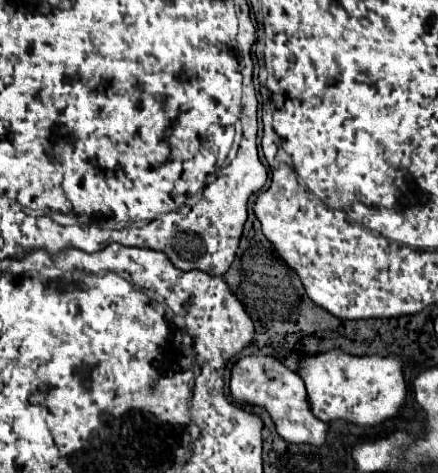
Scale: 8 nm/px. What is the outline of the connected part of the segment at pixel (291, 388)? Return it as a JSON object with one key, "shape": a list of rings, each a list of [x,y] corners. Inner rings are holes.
{"shape":[[[247,355],[239,359],[231,369],[231,397],[235,403],[263,407],[277,429],[277,435],[283,437],[289,445],[313,445],[313,447],[325,447],[327,445],[327,431],[329,427],[313,417],[307,405],[307,391],[297,377],[283,361],[271,355]]]}

